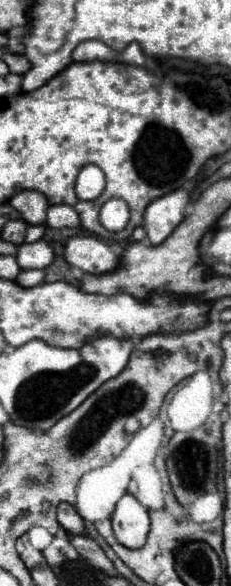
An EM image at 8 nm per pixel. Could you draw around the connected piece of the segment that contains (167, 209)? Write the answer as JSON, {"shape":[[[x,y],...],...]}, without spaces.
{"shape":[[[177,189],[149,203],[143,215],[143,229],[147,231],[151,245],[161,245],[161,241],[173,233],[173,229],[185,219],[187,205],[189,195],[185,189]]]}

